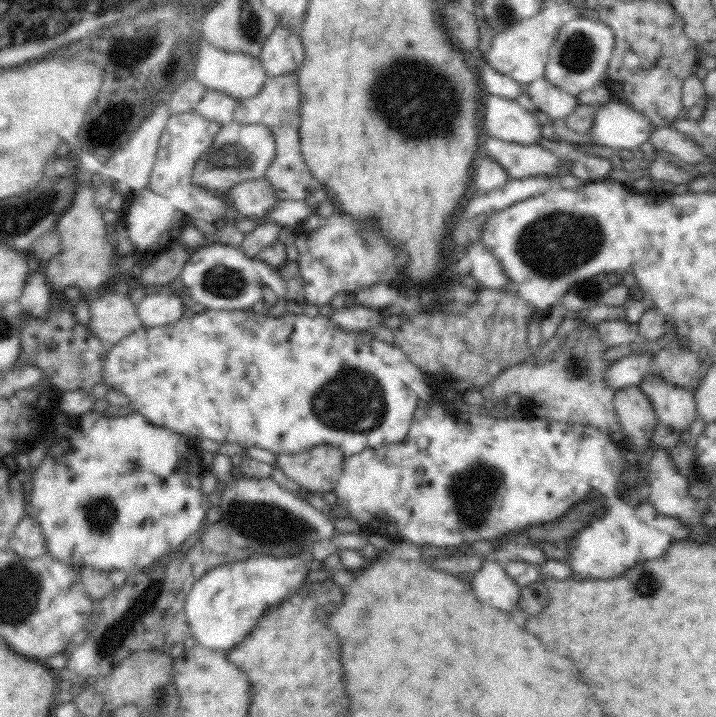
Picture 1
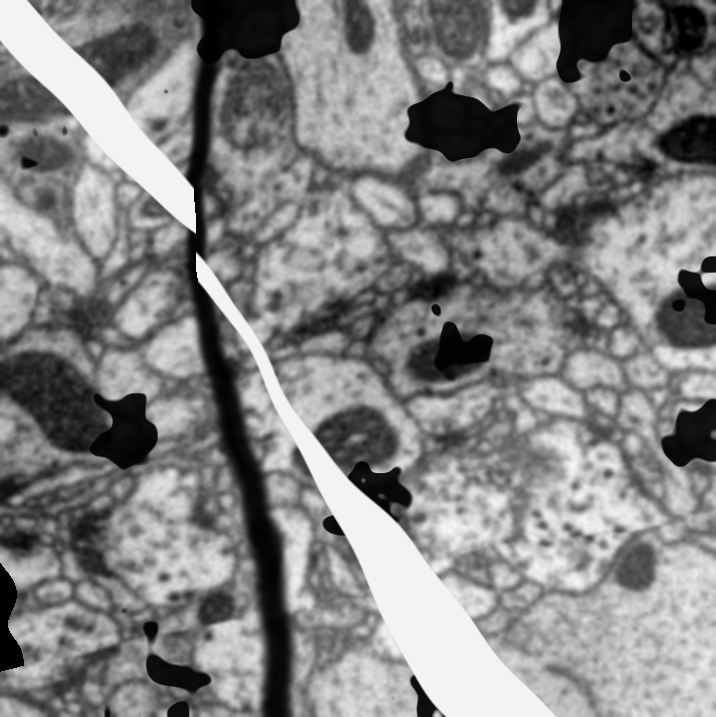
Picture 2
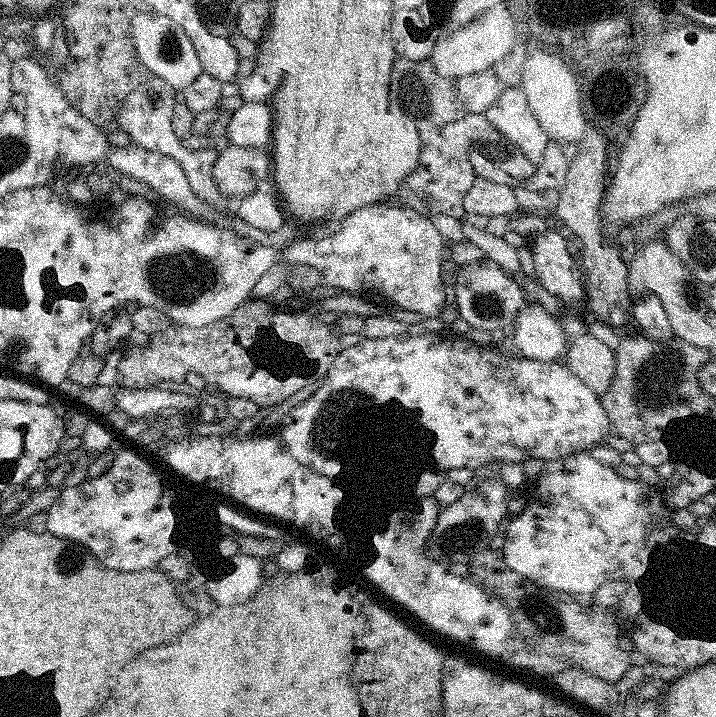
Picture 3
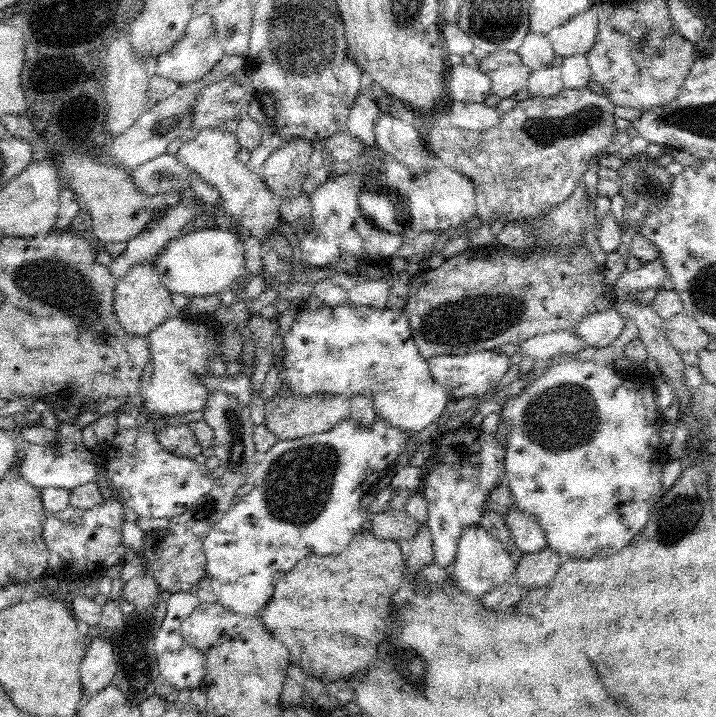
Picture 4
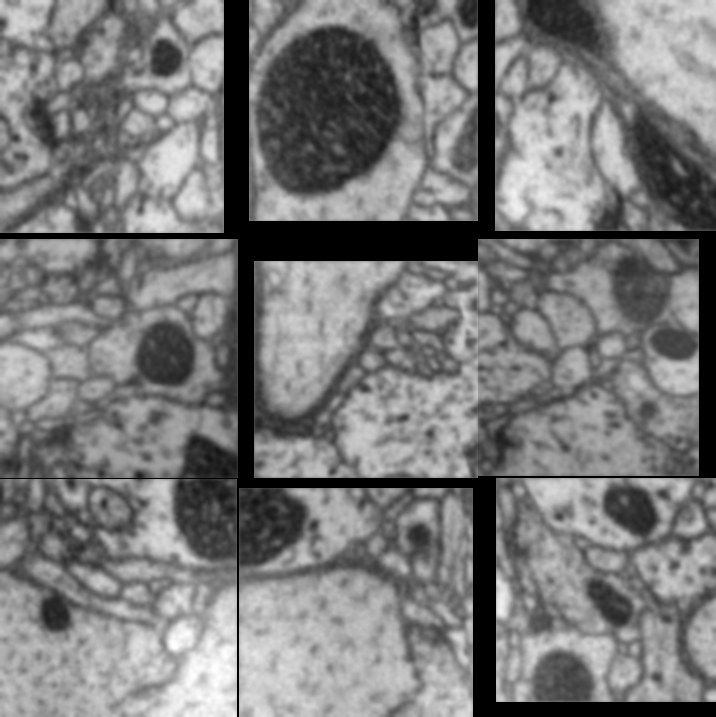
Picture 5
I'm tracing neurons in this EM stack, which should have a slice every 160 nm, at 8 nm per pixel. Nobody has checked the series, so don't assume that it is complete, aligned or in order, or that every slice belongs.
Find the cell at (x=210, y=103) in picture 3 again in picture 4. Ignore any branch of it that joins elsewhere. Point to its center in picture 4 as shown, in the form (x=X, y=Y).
(x=535, y=51)

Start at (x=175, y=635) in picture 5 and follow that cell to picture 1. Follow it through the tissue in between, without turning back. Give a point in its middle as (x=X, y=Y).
(x=491, y=586)

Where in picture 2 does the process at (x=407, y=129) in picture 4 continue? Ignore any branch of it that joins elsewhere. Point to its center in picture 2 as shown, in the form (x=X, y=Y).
(x=386, y=200)

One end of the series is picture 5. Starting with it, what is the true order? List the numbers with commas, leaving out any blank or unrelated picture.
5, 1, 3, 2, 4

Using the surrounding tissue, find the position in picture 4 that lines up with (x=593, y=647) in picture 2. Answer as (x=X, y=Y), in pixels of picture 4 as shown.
(x=610, y=617)

